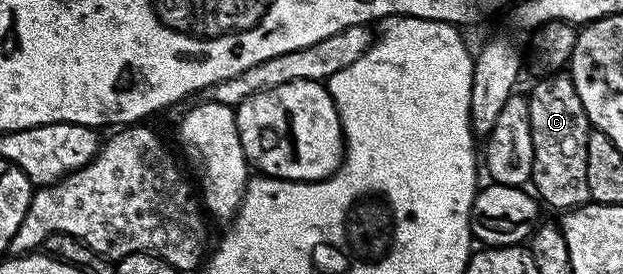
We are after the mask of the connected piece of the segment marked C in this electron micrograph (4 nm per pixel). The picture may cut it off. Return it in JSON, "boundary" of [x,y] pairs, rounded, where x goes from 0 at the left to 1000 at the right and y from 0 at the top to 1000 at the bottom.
{"boundary":[[[912,259],[867,281],[860,303],[846,336],[856,536],[854,682],[862,682],[860,712],[888,759],[931,759],[947,741],[942,693],[942,518],[949,478],[945,434],[936,401],[936,372],[929,372],[923,299],[913,281]]]}

